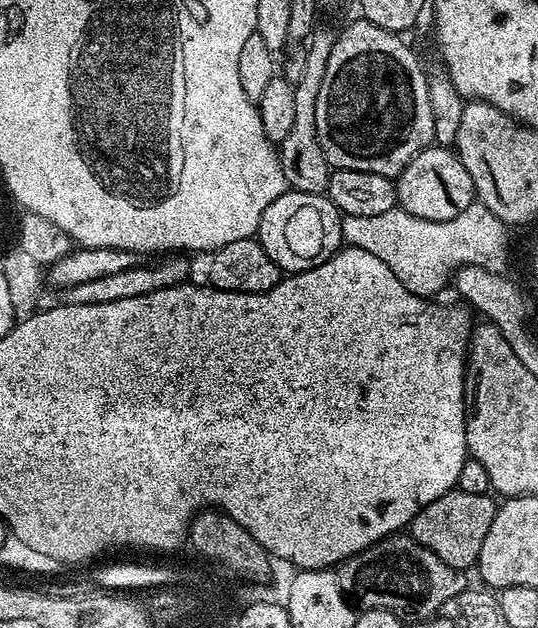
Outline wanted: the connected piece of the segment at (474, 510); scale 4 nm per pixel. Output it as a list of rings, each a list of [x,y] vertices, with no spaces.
[[[458,490],[447,492],[441,498],[429,502],[411,518],[409,534],[421,546],[433,550],[441,562],[460,570],[478,565],[481,545],[485,543],[485,534],[489,534],[489,526],[493,526],[493,518],[497,507],[488,494],[465,494]]]

